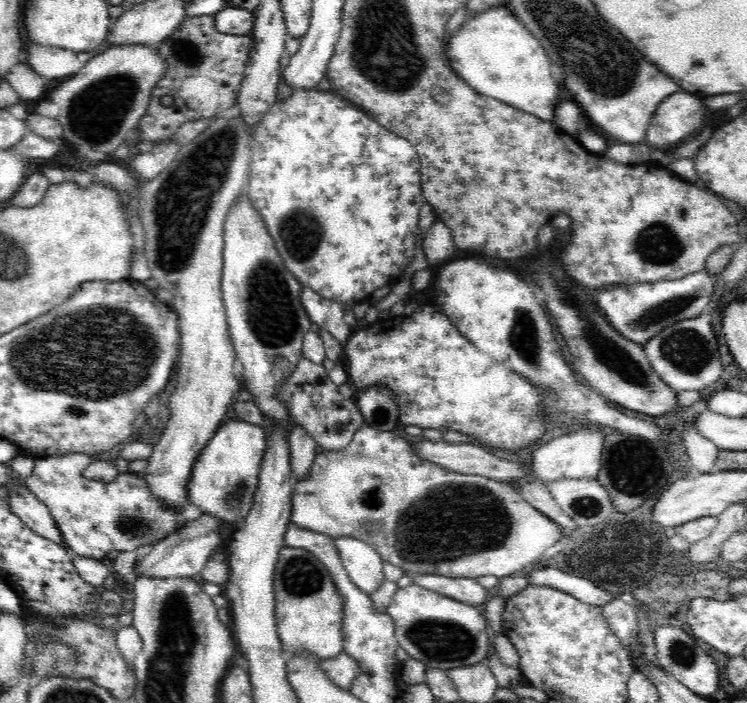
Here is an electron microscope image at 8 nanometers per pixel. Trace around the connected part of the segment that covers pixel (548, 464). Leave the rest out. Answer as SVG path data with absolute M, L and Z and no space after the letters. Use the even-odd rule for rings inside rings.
M577 428L567 433L554 434L540 442L540 447L532 454L531 470L544 483L560 479L588 479L596 480L600 472L602 450L604 448L604 438L606 432L600 430L590 430Z

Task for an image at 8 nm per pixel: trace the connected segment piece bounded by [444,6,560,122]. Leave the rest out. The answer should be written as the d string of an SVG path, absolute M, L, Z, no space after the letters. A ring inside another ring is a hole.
M498 6L468 17L457 33L447 37L444 54L456 74L480 94L553 122L560 88L552 78L550 60L540 44L508 6Z

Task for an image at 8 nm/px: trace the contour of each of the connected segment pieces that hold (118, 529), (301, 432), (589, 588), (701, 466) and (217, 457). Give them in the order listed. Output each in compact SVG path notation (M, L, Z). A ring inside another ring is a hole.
M74 452L58 456L42 456L34 458L32 474L25 480L27 487L43 502L50 511L58 530L61 532L68 551L78 556L86 556L96 560L105 559L109 552L132 552L145 547L149 549L165 539L169 534L181 529L185 522L179 524L176 516L180 512L173 512L161 500L151 494L142 476L136 476L129 471L120 473L113 482L90 480L82 476L82 471L90 466L92 458L88 454Z
M291 426L287 434L290 468L293 478L300 480L310 472L314 462L317 442L301 426Z
M556 568L534 570L534 572L528 572L524 576L528 577L529 584L555 588L571 594L584 604L591 604L592 606L606 606L610 600L615 598L610 592L602 590L589 579L560 572Z
M697 418L691 425L687 426L683 432L683 444L689 456L689 463L693 468L693 474L716 472L716 459L719 448L716 443L708 438L704 438L696 428Z
M230 421L216 431L199 452L190 472L188 498L203 513L218 517L222 523L242 525L253 505L259 472L266 452L266 429L246 421Z

